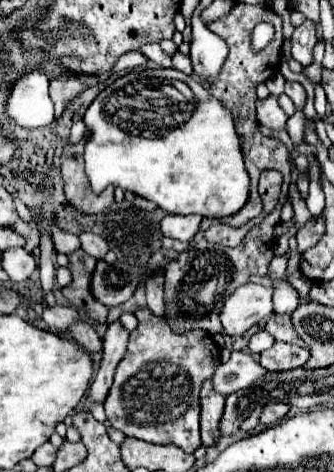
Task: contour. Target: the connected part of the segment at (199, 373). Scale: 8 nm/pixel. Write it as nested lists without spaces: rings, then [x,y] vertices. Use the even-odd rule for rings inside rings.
[[[140,308],[134,312],[138,318],[138,328],[130,334],[128,352],[120,360],[114,376],[114,384],[104,400],[108,422],[124,432],[126,436],[134,436],[152,444],[174,444],[184,452],[192,454],[202,446],[200,430],[198,430],[198,392],[206,378],[212,378],[216,366],[220,364],[220,348],[212,340],[212,336],[204,330],[190,330],[184,334],[176,334],[164,316],[154,316],[148,308]]]

